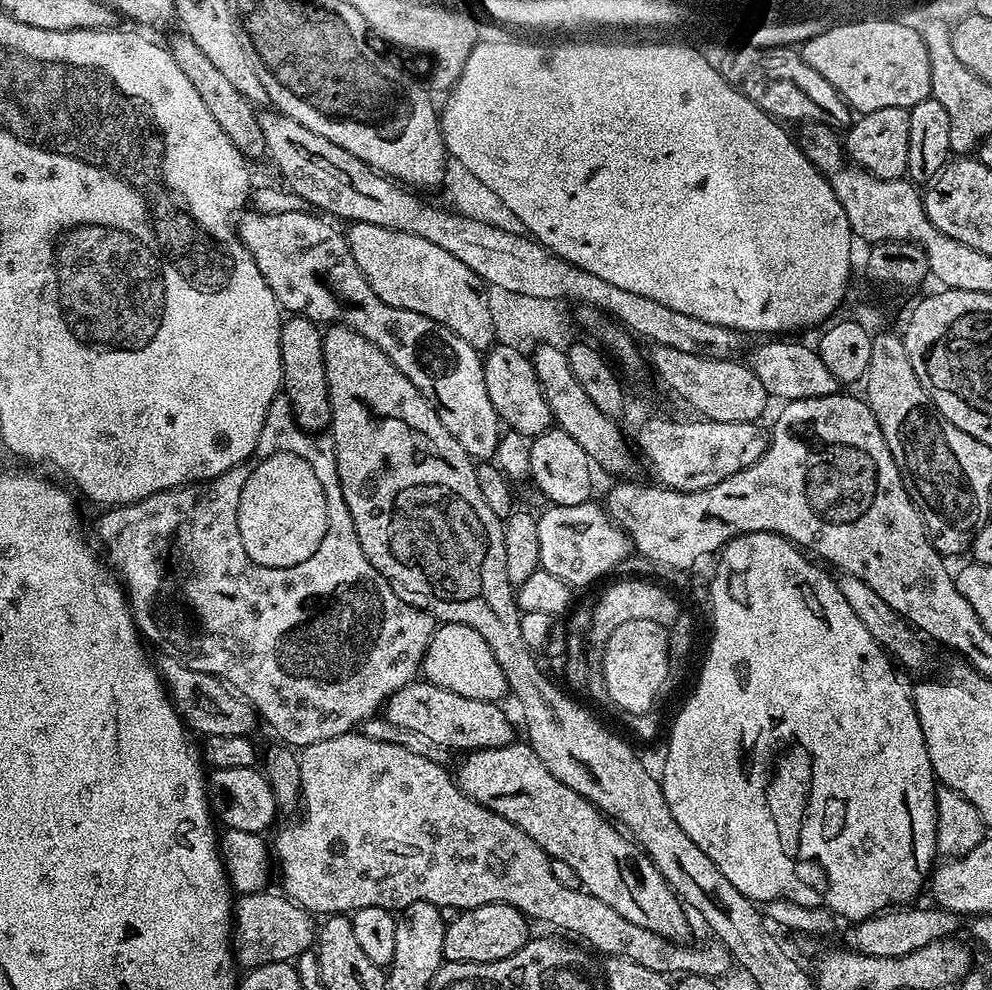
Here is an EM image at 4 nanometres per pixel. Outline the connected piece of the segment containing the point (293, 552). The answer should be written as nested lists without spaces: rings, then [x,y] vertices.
[[[278,454],[276,460],[290,466],[296,476],[288,480],[284,472],[276,472],[272,480],[264,484],[265,492],[260,487],[263,484],[264,475],[270,470],[268,464],[258,462],[253,456],[246,463],[250,466],[248,478],[252,478],[248,484],[242,480],[238,484],[238,499],[236,500],[236,518],[240,522],[240,532],[246,544],[246,550],[250,552],[252,558],[256,558],[258,564],[264,566],[288,566],[294,564],[296,560],[306,558],[306,554],[315,554],[320,548],[320,538],[324,532],[324,522],[330,516],[350,516],[350,514],[338,514],[338,512],[328,512],[324,506],[326,502],[342,498],[342,494],[324,494],[324,482],[314,478],[310,474],[310,468],[286,454]]]

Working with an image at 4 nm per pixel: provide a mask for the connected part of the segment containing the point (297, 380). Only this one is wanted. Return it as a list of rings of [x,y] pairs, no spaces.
[[[289,315],[280,325],[280,367],[282,388],[292,404],[292,417],[304,432],[320,434],[332,423],[332,403],[326,386],[326,366],[324,365],[324,338],[319,323],[307,320],[305,316]]]

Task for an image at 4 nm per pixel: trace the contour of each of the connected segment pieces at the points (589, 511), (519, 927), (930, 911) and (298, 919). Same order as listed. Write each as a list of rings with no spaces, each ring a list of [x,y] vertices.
[[[596,502],[579,504],[578,506],[566,506],[557,510],[555,507],[545,507],[544,513],[538,516],[538,550],[540,554],[540,567],[545,568],[556,578],[562,578],[570,586],[576,584],[592,584],[595,580],[603,578],[607,572],[612,572],[624,559],[628,552],[633,551],[632,542],[628,533],[608,515],[603,507]]]
[[[487,904],[460,910],[455,921],[444,926],[444,959],[445,961],[481,964],[482,962],[498,962],[510,958],[510,954],[518,954],[518,950],[522,950],[522,946],[528,943],[530,939],[528,924],[530,925],[529,917],[509,904]]]
[[[916,906],[896,908],[849,925],[847,927],[849,929],[844,934],[845,947],[851,951],[861,952],[865,956],[902,957],[934,941],[949,939],[958,934],[956,932],[962,922],[959,913],[935,906],[912,907]]]
[[[273,890],[243,893],[234,904],[233,955],[237,965],[251,970],[270,962],[290,962],[309,951],[315,943],[313,915]]]

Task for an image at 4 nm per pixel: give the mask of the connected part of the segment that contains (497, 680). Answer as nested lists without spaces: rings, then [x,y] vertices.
[[[441,623],[437,627],[435,634],[432,636],[430,646],[424,655],[422,676],[423,679],[434,686],[445,688],[446,690],[454,690],[454,694],[462,694],[462,698],[478,698],[479,700],[500,702],[503,701],[503,696],[507,697],[510,692],[506,674],[502,670],[502,666],[498,666],[498,662],[490,650],[486,638],[482,638],[482,634],[478,634],[478,630],[474,630],[465,624]]]

